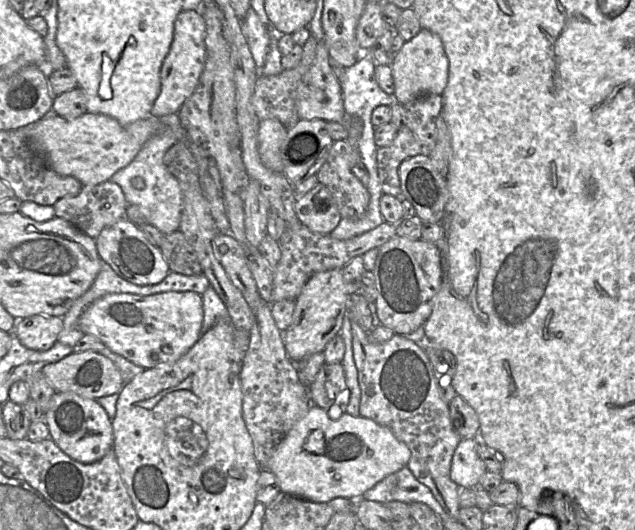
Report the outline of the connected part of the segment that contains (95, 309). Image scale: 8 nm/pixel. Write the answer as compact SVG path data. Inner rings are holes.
M169 291L147 296L114 293L98 298L81 314L78 326L84 334L99 338L113 352L145 369L173 363L183 356L201 337L204 318L203 298L193 291Z

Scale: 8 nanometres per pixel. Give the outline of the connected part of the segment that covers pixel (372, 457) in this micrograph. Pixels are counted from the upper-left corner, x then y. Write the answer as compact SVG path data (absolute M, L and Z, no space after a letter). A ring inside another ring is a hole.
M312 404L308 413L293 425L277 445L266 469L275 475L281 492L312 502L325 503L338 497L361 496L388 475L407 466L410 457L408 446L398 440L389 428L372 419L351 416L346 412L340 418L332 419L328 411Z

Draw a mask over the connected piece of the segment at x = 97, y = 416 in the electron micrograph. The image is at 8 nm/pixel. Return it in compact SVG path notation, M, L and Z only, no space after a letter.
M70 392L55 393L45 413L49 437L70 458L83 464L99 461L113 450L113 431L106 411L95 399Z

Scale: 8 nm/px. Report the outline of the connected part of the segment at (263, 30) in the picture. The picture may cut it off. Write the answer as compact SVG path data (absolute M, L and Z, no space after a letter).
M251 7L241 20L241 30L246 38L255 65L261 71L265 64L272 33Z

